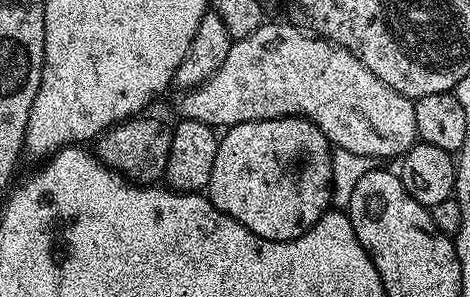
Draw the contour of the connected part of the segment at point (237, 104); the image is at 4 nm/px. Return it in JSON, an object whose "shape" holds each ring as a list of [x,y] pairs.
{"shape":[[[265,23],[258,27],[258,31],[254,31],[254,35],[243,39],[233,40],[230,47],[230,55],[226,55],[226,59],[222,63],[222,67],[218,67],[218,71],[214,71],[214,75],[210,75],[208,81],[204,81],[195,89],[187,90],[183,94],[184,97],[180,101],[180,117],[197,121],[198,123],[206,123],[213,127],[231,127],[241,125],[247,121],[269,121],[275,117],[307,117],[309,121],[313,121],[318,128],[326,135],[326,139],[332,142],[335,148],[345,148],[346,151],[352,151],[355,155],[368,156],[373,159],[380,157],[396,157],[408,152],[413,145],[417,144],[416,124],[414,123],[414,104],[411,100],[407,101],[405,94],[401,90],[390,87],[386,83],[382,83],[382,79],[378,79],[378,75],[374,75],[362,64],[354,54],[346,51],[341,45],[335,45],[332,41],[325,41],[322,37],[317,37],[311,32],[305,31],[303,28],[297,27],[291,23],[283,23],[284,25],[271,25]]]}

